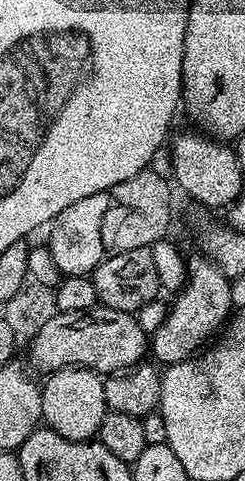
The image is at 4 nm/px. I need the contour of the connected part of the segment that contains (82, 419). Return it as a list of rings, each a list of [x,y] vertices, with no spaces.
[[[63,367],[50,372],[44,379],[47,380],[41,383],[42,422],[69,441],[94,440],[99,434],[101,421],[108,413],[104,376],[84,367]]]

